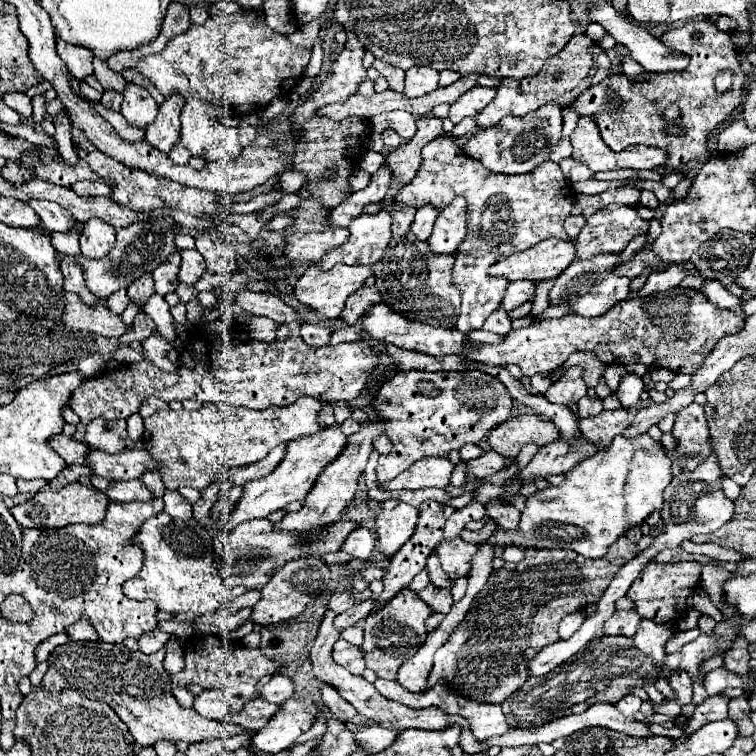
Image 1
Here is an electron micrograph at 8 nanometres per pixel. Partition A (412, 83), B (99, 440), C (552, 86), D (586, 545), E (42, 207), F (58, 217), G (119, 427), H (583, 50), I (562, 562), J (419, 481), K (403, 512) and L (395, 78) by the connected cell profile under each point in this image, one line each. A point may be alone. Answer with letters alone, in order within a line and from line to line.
A
B G
C H
D
E F
I
J
K
L

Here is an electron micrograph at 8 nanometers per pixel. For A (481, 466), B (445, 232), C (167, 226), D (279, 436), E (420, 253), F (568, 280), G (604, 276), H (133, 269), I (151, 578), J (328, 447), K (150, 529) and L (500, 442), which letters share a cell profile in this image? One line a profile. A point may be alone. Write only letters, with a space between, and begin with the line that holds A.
A
B
C H
D
E
F G
I K
J
L

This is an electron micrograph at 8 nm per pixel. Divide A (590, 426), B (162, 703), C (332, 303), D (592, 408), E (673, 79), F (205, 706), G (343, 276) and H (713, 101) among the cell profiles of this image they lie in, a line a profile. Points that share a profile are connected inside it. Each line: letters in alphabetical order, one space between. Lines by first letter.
A
B
C G
D
E H
F

